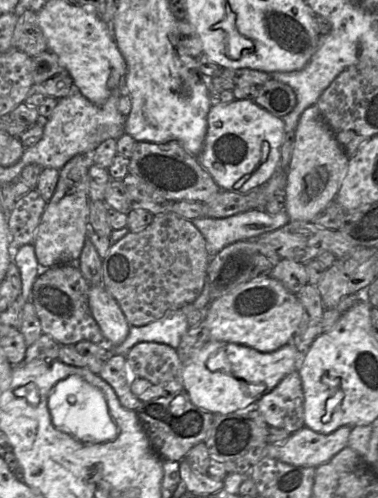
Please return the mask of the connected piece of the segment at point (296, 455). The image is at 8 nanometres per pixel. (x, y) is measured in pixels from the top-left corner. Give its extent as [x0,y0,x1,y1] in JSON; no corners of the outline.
[263,426,351,468]

